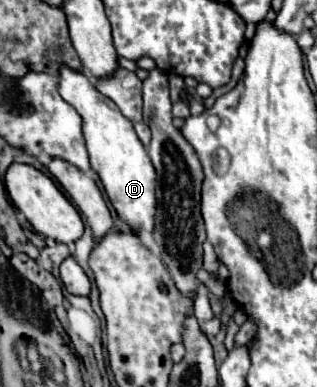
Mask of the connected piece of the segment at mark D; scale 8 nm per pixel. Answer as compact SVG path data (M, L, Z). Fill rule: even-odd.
M61 65L57 85L59 85L59 95L71 107L75 107L75 111L83 119L83 137L87 143L91 169L97 171L117 215L131 227L143 227L147 231L153 231L155 205L157 205L155 169L131 121L127 121L127 117L123 117L119 107L109 97L99 93L95 85L89 81L89 77L77 69Z

